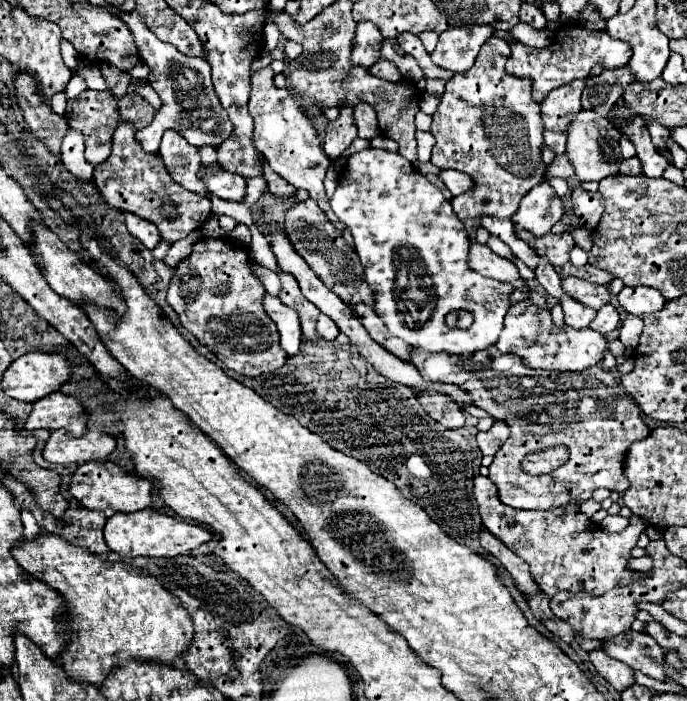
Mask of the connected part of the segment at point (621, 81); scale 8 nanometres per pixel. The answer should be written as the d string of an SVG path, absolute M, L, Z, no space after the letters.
M629 66L617 70L605 70L599 76L587 78L581 96L583 110L593 110L599 116L609 114L611 106L617 102L617 98L621 98L627 84L631 82L633 82L633 74Z

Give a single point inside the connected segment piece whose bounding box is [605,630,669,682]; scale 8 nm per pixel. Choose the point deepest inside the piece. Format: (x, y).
(639, 650)

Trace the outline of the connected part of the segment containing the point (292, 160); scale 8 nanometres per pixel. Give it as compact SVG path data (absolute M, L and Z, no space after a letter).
M269 66L251 76L249 114L255 120L255 130L253 130L255 148L263 154L271 170L277 172L281 178L285 178L295 188L305 188L309 192L309 198L313 198L319 204L319 208L325 210L327 218L335 218L323 186L331 162L329 158L325 158L325 154L321 154L321 144L317 140L315 128L305 108L297 104L287 90L279 90L273 86L273 70Z

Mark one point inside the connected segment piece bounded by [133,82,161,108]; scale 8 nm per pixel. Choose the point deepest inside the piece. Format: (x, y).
(143, 89)

